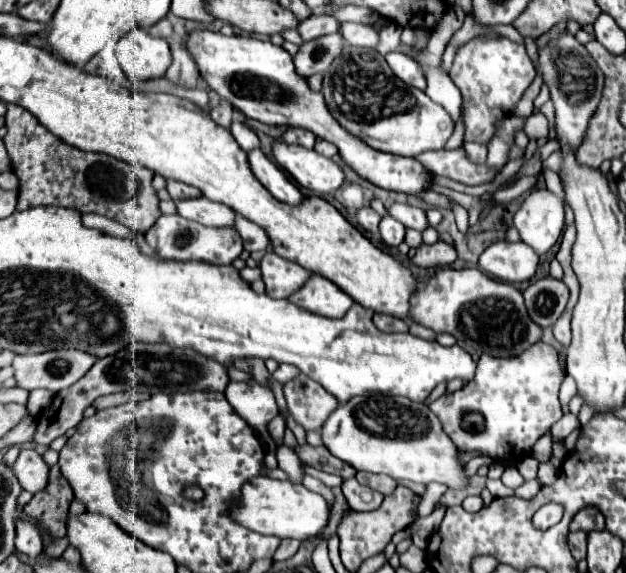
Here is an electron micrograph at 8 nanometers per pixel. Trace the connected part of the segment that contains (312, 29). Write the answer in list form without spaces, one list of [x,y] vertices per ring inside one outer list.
[[[311,16],[299,24],[299,36],[303,42],[315,40],[319,36],[327,36],[339,30],[339,22],[333,16]]]

